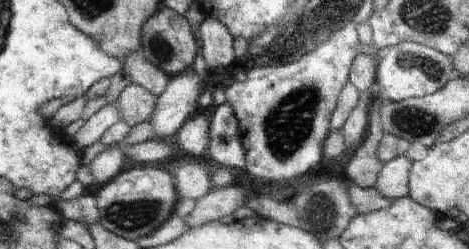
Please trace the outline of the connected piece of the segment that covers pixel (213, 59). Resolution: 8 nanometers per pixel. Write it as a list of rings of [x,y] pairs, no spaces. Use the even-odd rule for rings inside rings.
[[[213,16],[206,17],[201,22],[201,55],[203,56],[209,73],[224,67],[234,66],[237,58],[233,51],[234,36]]]

